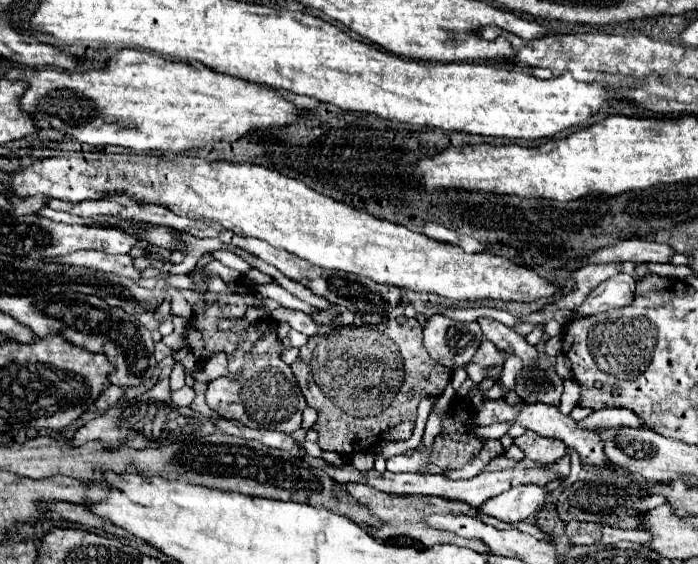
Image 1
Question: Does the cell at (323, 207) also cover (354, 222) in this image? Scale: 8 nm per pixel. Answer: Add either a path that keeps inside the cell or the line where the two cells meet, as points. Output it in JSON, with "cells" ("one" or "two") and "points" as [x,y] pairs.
{"cells":"one","points":[[336,218]]}

